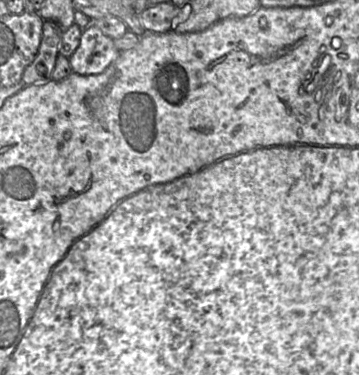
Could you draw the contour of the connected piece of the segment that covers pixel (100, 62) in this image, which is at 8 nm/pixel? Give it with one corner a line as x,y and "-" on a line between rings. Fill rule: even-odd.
90,24
80,37
80,44
75,52
69,57
69,62
73,74
77,75
97,75
104,72
118,57
120,51
114,45
114,39
103,34
103,32
93,24

